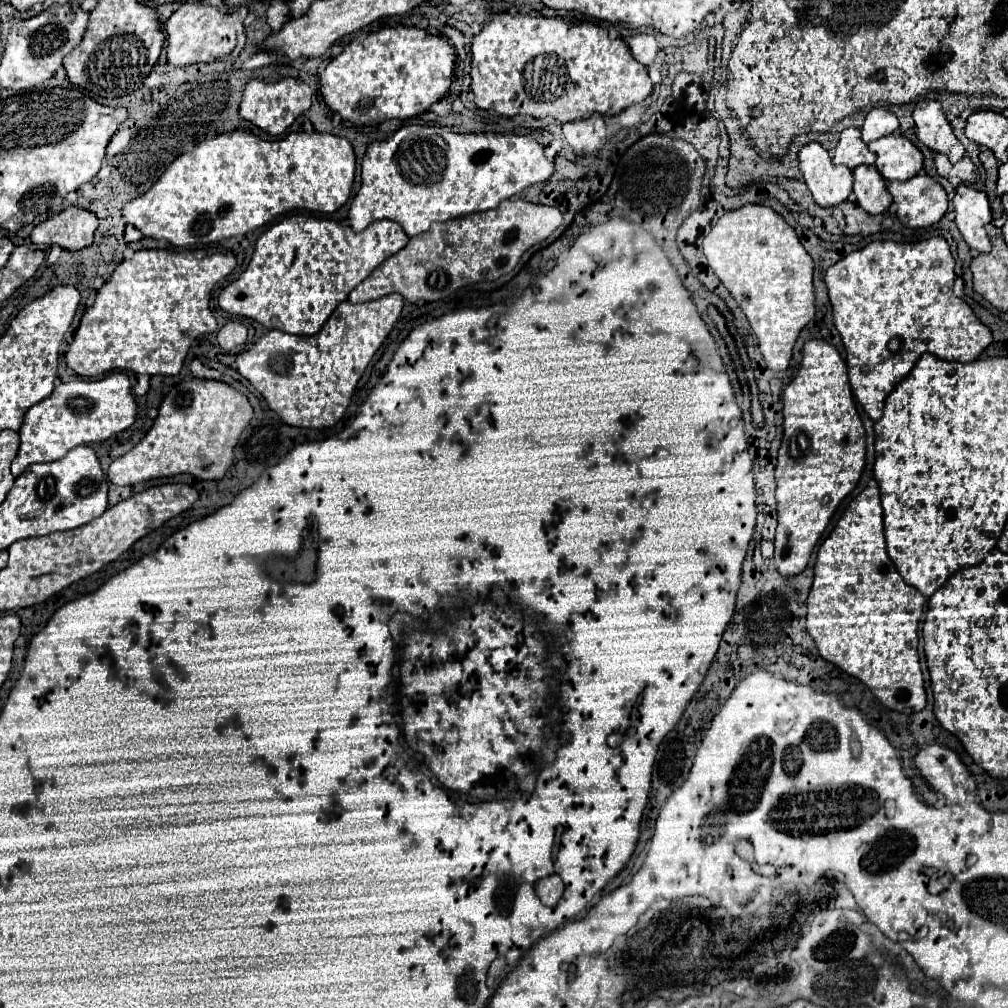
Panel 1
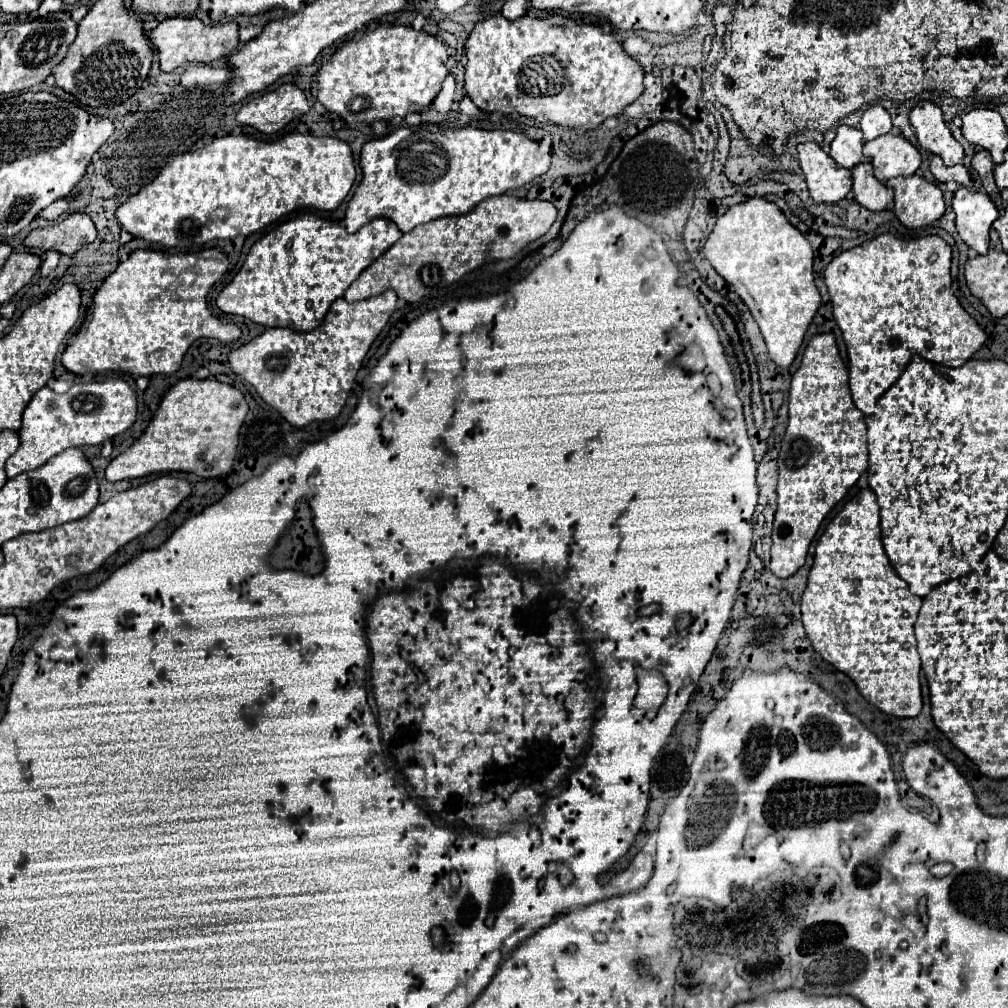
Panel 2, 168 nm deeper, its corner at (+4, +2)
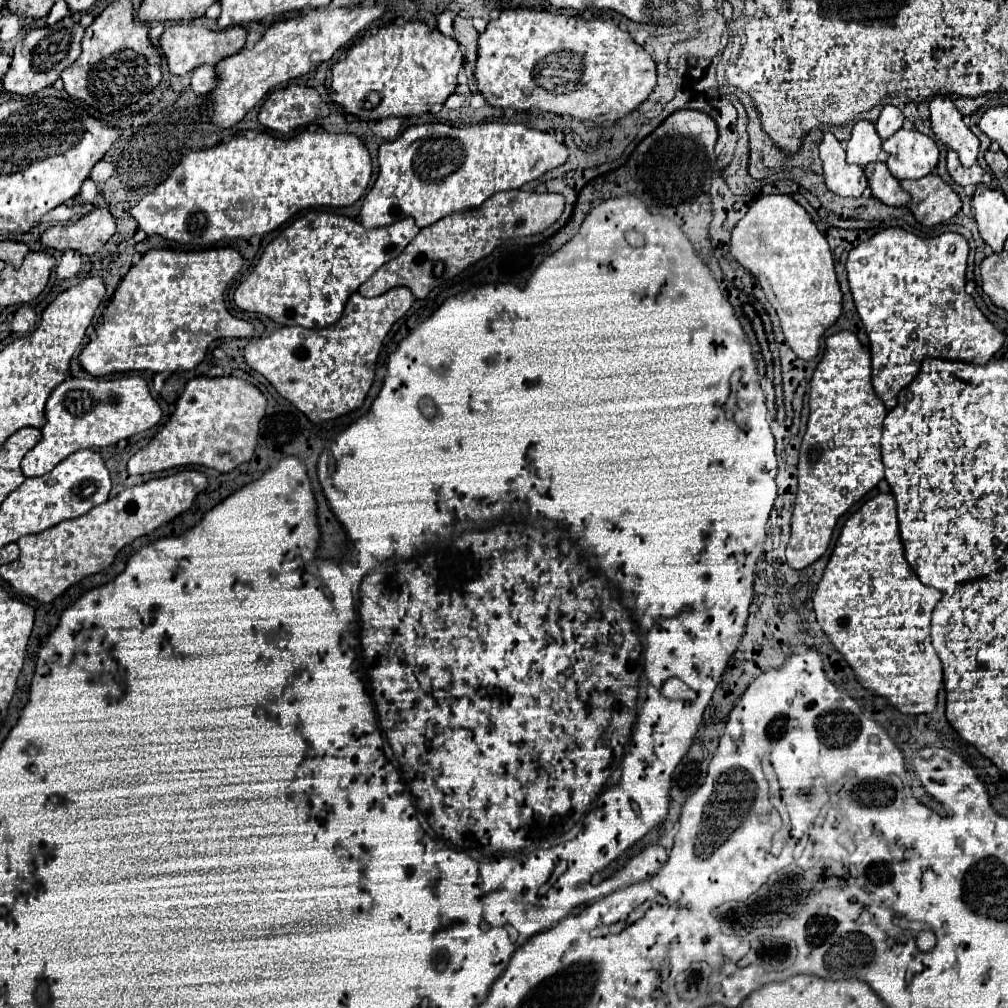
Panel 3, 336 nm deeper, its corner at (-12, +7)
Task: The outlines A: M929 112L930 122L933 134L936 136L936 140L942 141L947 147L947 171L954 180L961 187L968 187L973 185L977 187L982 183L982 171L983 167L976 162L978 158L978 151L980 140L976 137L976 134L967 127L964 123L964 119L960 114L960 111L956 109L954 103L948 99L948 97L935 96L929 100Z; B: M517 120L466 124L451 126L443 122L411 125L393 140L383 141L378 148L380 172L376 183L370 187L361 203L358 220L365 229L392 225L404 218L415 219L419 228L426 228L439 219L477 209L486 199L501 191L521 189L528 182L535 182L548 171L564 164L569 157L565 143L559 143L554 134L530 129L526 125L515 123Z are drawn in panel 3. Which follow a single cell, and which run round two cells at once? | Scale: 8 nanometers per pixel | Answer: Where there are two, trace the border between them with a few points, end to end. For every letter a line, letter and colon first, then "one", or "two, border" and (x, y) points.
A: two, border (947, 150), (952, 149), (956, 153), (958, 160), (966, 167), (977, 162)
B: one

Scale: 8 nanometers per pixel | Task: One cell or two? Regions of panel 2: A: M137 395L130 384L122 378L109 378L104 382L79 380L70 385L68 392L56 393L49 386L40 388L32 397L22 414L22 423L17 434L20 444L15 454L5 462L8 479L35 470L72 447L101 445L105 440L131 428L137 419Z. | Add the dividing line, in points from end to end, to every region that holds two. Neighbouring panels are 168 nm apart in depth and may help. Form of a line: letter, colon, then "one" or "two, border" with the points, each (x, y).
A: one

